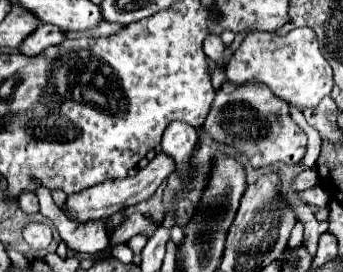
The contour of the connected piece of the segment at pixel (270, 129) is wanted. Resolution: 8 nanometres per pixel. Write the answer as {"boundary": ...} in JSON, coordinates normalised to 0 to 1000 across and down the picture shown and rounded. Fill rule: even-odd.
{"boundary":[[[650,301],[627,338],[592,478],[644,537],[679,537],[691,566],[708,566],[738,618],[796,603],[872,603],[895,559],[895,493],[848,441],[843,397],[761,301],[714,301],[685,316]]]}

